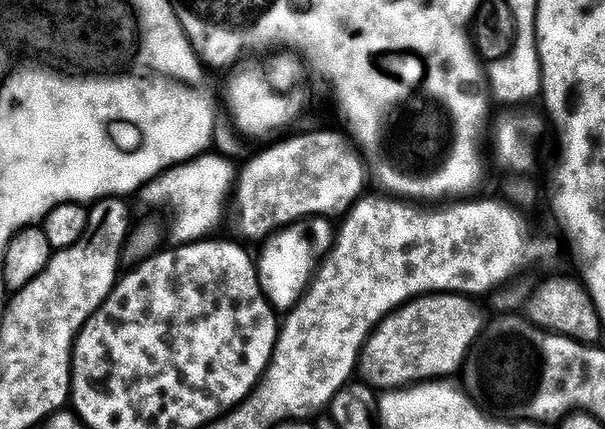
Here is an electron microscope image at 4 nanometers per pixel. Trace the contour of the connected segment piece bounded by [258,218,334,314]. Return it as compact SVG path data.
M312 218L307 222L291 225L283 229L284 248L288 252L264 252L258 256L260 285L272 307L277 313L287 314L300 302L308 290L318 265L332 250L334 243L334 224L328 218Z

